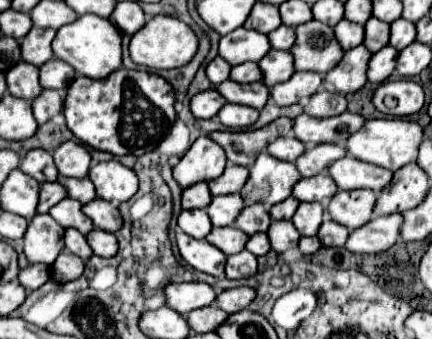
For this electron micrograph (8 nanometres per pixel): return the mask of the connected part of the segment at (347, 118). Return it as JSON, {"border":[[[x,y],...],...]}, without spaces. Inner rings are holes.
{"border":[[[343,112],[341,116],[335,118],[313,118],[307,114],[299,114],[293,120],[293,134],[297,140],[301,140],[303,144],[313,142],[313,144],[321,144],[321,142],[335,142],[339,146],[343,146],[343,142],[363,126],[365,118],[359,114],[351,114],[351,112]]]}

